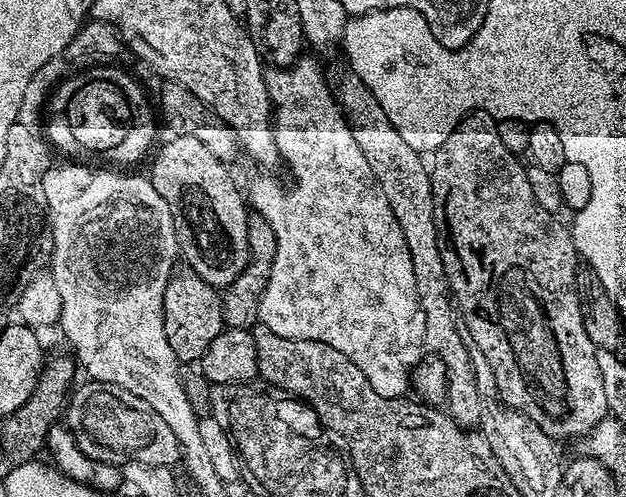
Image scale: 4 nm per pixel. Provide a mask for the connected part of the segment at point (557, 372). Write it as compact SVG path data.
M472 112L466 118L462 118L449 132L449 140L441 144L441 148L434 151L429 169L431 172L431 191L433 192L433 204L435 205L435 223L439 229L439 241L443 247L443 263L447 273L447 285L453 295L454 305L461 315L462 325L465 327L466 337L474 349L485 356L489 368L493 368L495 377L495 389L498 397L506 406L511 406L517 412L529 416L533 424L542 428L549 437L562 440L562 438L575 438L585 436L592 430L602 418L608 417L607 401L605 400L605 384L601 384L601 368L597 368L597 350L593 340L589 340L589 332L585 332L585 324L581 316L581 304L577 284L577 272L581 265L579 253L575 251L575 241L571 238L571 231L566 225L555 222L556 215L541 208L537 204L529 186L527 166L521 162L516 154L509 152L505 145L501 144L498 136L496 119L489 114Z

